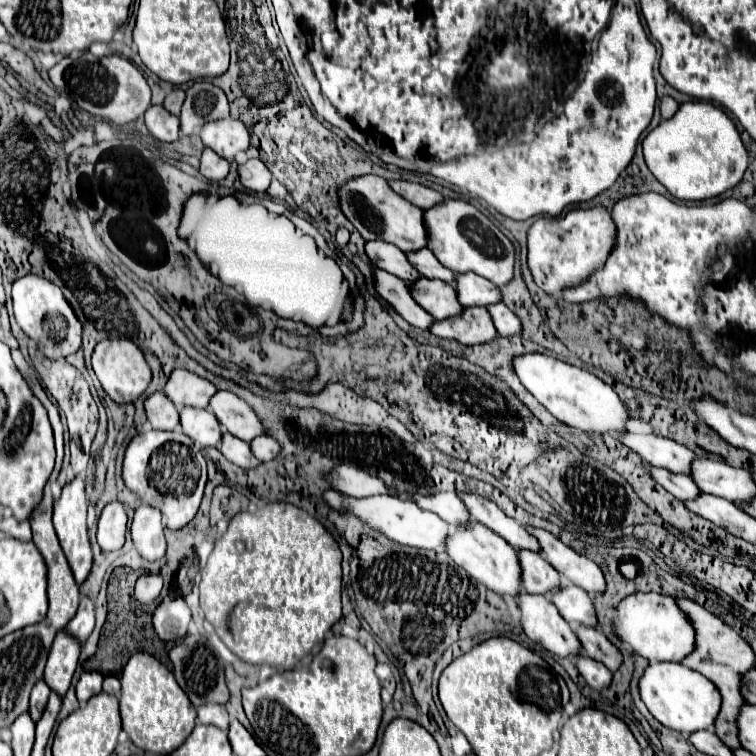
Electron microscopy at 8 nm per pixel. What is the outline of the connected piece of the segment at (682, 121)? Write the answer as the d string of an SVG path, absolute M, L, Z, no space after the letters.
M686 102L670 120L662 120L642 142L644 160L654 178L678 200L698 202L734 188L748 164L748 152L734 122L710 102Z

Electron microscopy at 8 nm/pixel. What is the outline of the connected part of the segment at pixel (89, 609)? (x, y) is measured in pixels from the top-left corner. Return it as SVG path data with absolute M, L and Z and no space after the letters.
M82 596L76 616L66 624L66 630L74 634L78 640L86 642L90 632L94 630L94 600L88 596Z

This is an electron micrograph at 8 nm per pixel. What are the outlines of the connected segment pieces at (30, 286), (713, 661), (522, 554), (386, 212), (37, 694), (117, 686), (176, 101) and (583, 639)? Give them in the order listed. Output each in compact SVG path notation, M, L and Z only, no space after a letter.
M24 276L12 284L14 316L18 326L38 344L38 348L48 358L66 358L74 354L82 344L82 324L78 322L74 310L62 298L62 290L42 276Z
M674 598L674 600L678 604L678 608L690 620L690 624L694 628L694 638L696 638L694 650L682 658L682 664L688 666L690 670L696 670L702 676L710 678L710 682L714 682L714 686L718 688L718 692L722 696L722 706L720 706L720 712L714 720L714 732L728 748L740 748L738 746L738 732L734 726L734 714L738 714L740 706L744 704L744 700L740 696L740 678L748 668L754 668L754 652L746 640L742 640L718 616L710 614L694 600L686 600L686 598Z
M518 550L518 562L522 568L522 588L528 594L550 596L560 586L560 574L532 550Z
M358 176L350 178L338 188L338 200L342 214L354 224L364 240L384 240L398 246L402 252L414 252L426 246L426 228L422 220L422 208L412 206L394 194L384 178L380 176Z
M38 680L32 694L30 694L30 714L32 718L38 722L38 718L42 718L44 714L44 708L46 708L46 702L48 702L48 696L50 696L50 686L46 684L46 680Z
M107 675L104 678L102 690L116 697L120 697L121 684L116 676Z
M174 88L168 96L166 96L166 100L164 100L164 108L170 112L170 114L174 114L174 116L178 116L180 114L180 108L182 108L182 102L184 102L184 90L180 90L180 88Z
M578 626L574 630L574 634L580 640L580 646L586 650L586 654L598 662L602 662L606 668L610 668L612 672L620 666L622 656L620 652L608 642L608 638L598 632L596 628L588 628L588 626Z

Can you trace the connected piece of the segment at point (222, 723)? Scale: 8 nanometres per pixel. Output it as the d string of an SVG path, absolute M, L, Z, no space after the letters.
M202 704L198 706L198 722L214 724L226 732L228 730L228 712L222 704Z

